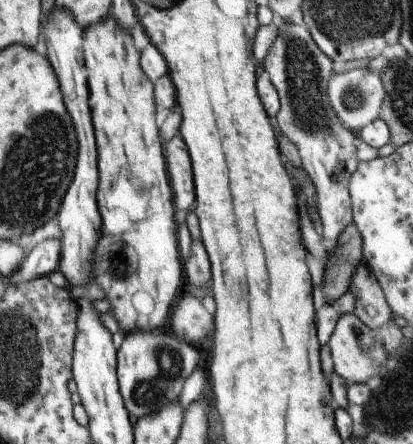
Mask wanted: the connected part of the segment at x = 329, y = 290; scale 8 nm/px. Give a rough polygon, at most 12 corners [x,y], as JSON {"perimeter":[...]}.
{"perimeter":[[348,225],[327,251],[322,291],[328,303],[351,289],[363,262],[358,229]]}

